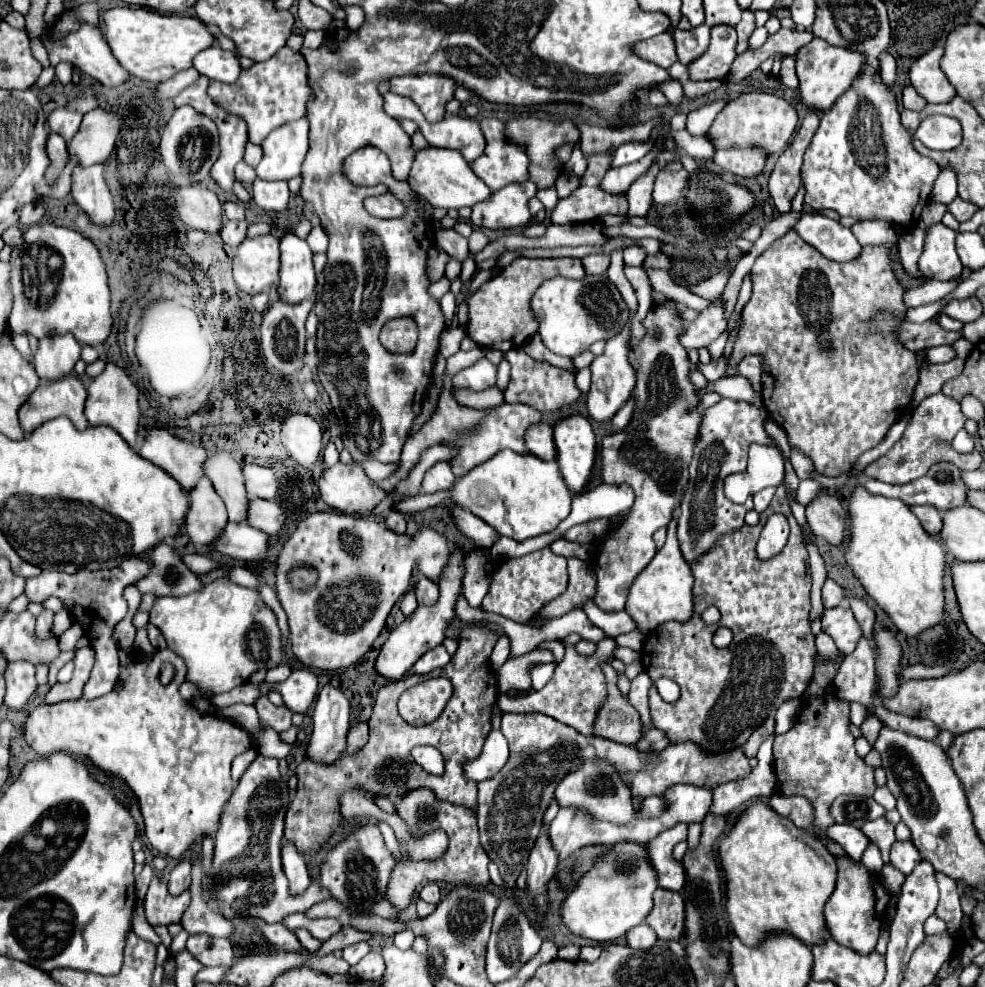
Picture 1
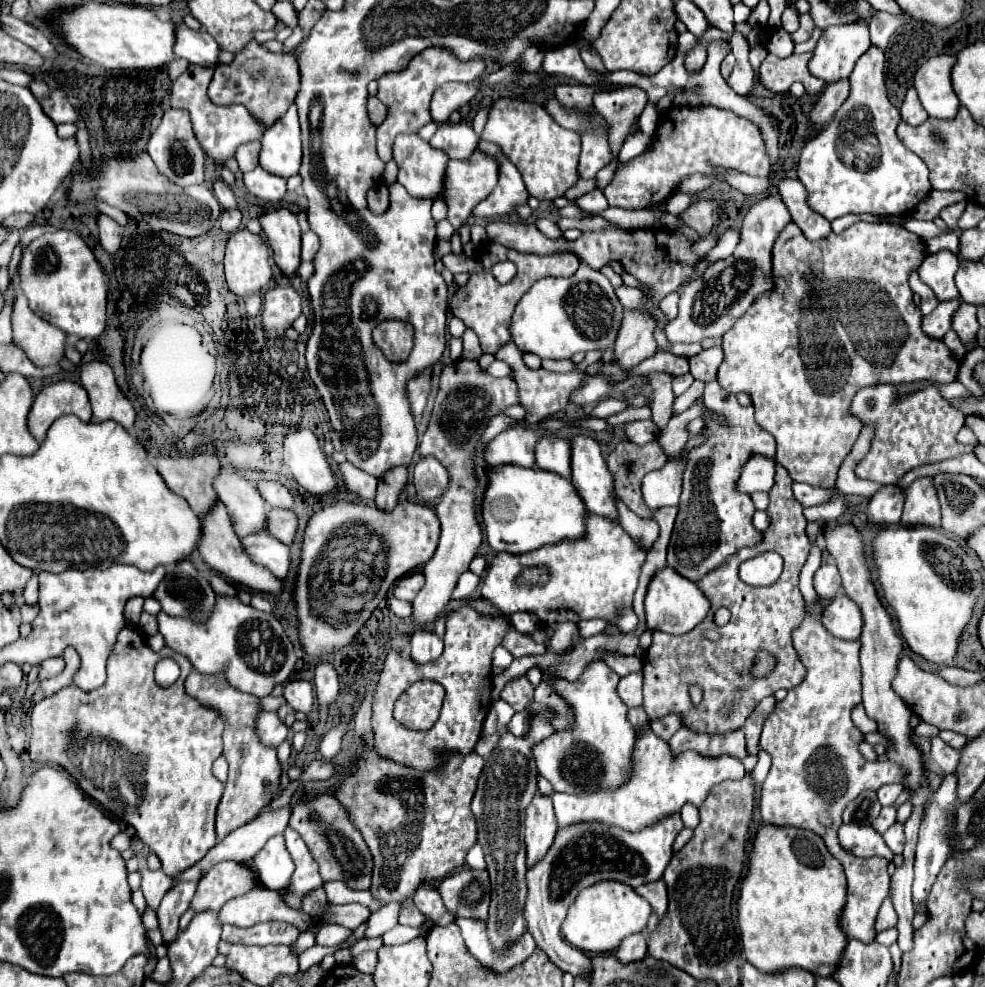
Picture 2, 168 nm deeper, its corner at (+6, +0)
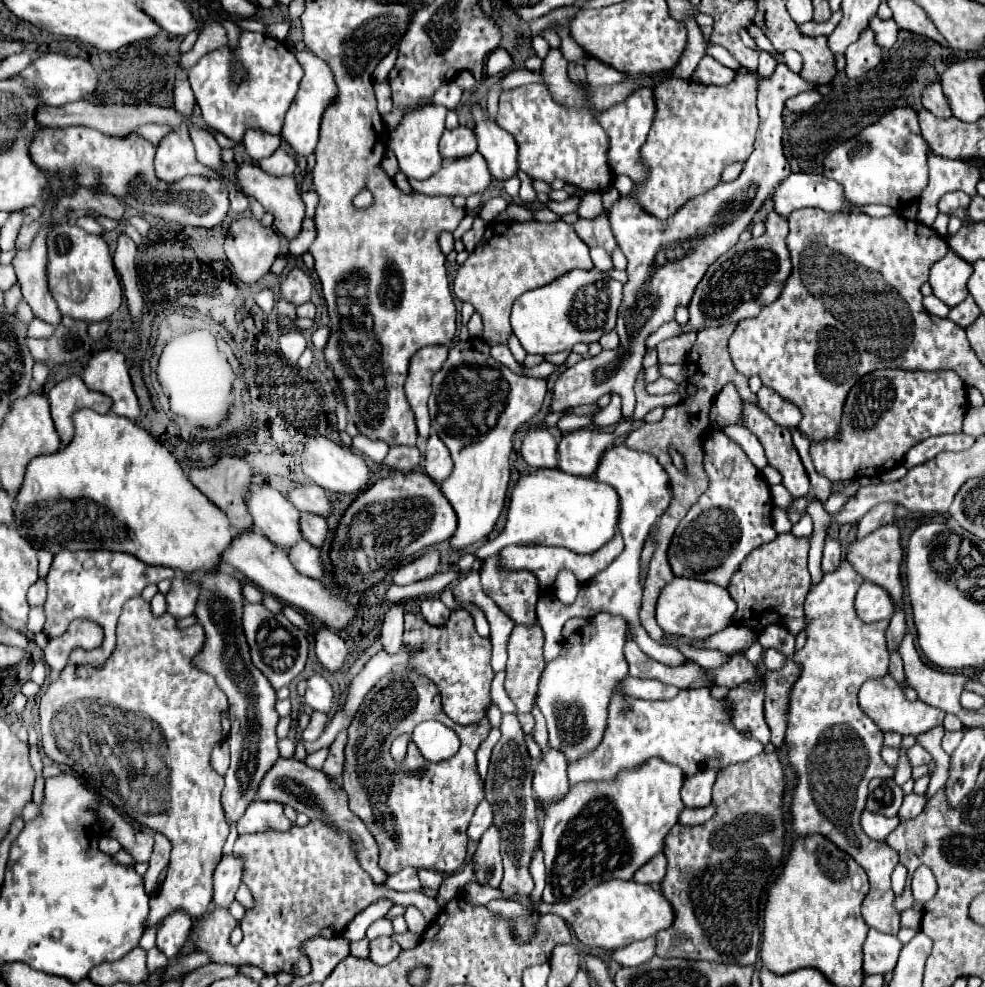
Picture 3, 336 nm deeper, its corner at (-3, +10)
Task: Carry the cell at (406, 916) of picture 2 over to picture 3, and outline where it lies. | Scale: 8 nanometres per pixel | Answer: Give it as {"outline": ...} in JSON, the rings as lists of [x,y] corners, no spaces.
{"outline":[[[407,906],[405,920],[407,920],[407,924],[409,924],[409,930],[415,932],[415,934],[423,934],[425,928],[427,928],[427,922],[425,922],[423,914],[421,914],[419,908],[415,908],[415,906]]]}

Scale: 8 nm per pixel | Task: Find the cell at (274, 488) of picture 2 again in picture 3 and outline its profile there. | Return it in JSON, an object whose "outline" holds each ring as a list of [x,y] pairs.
{"outline":[[[317,484],[297,486],[293,492],[289,492],[289,500],[301,512],[317,514],[323,518],[329,518],[329,514],[333,512],[333,502],[331,502],[329,494],[323,488],[319,488]]]}

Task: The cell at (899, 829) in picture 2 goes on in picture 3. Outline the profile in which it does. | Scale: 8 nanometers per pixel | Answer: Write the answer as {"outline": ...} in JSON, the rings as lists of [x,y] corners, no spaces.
{"outline":[[[915,792],[907,794],[905,800],[903,800],[903,806],[899,810],[901,820],[915,818],[917,814],[921,814],[921,810],[925,808],[925,804],[927,804],[927,794],[915,794]]]}

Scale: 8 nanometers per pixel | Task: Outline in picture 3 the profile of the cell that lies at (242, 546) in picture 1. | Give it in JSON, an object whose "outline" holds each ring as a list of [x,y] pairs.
{"outline":[[[301,540],[297,546],[289,550],[291,564],[305,576],[321,580],[325,576],[323,560],[321,560],[321,548],[311,546],[307,540]]]}

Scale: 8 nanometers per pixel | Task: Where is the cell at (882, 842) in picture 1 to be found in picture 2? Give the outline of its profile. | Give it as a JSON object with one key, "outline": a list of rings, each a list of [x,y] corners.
{"outline":[[[886,806],[886,808],[882,808],[880,816],[872,822],[872,828],[874,828],[876,832],[884,834],[894,822],[896,822],[896,810],[894,810],[894,806]]]}

